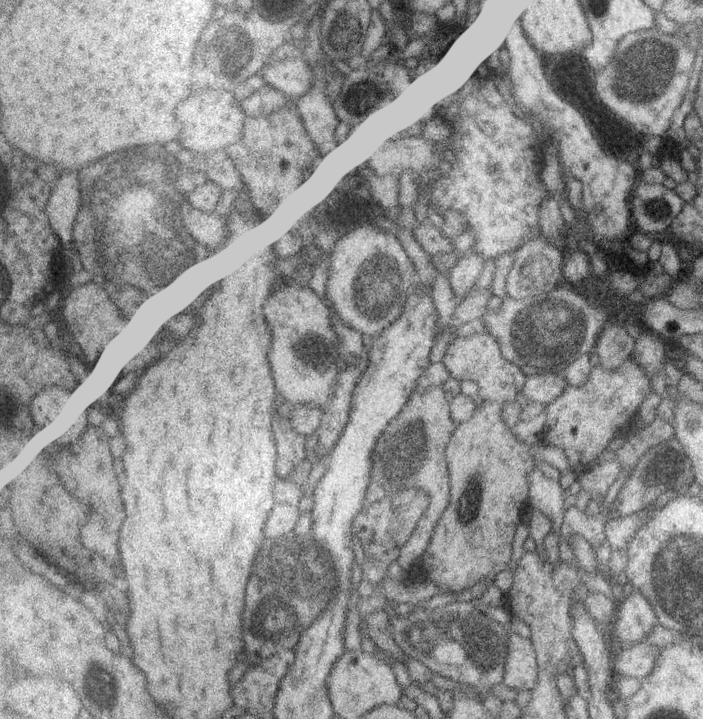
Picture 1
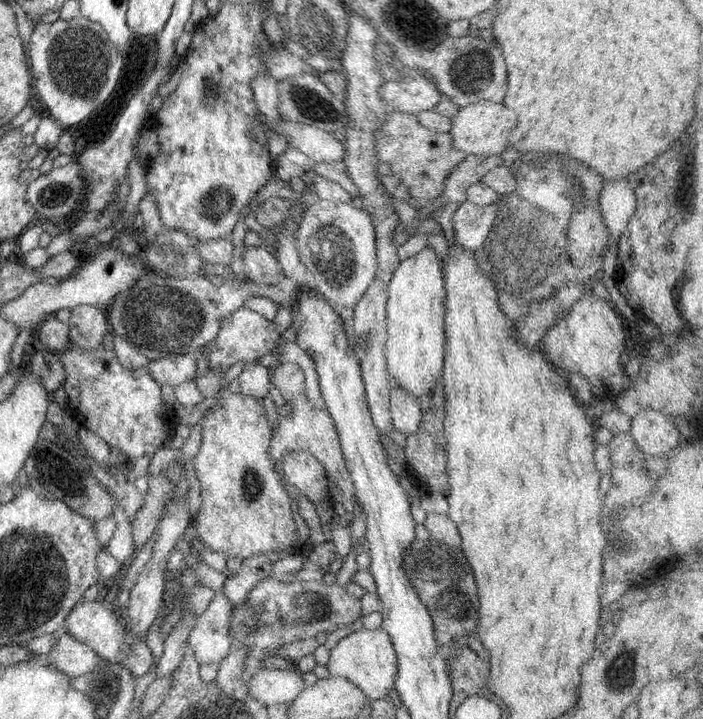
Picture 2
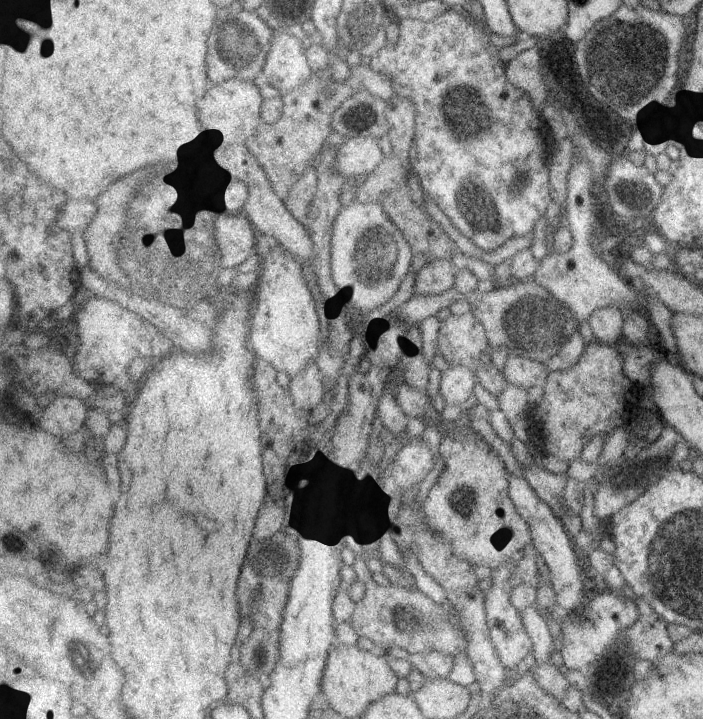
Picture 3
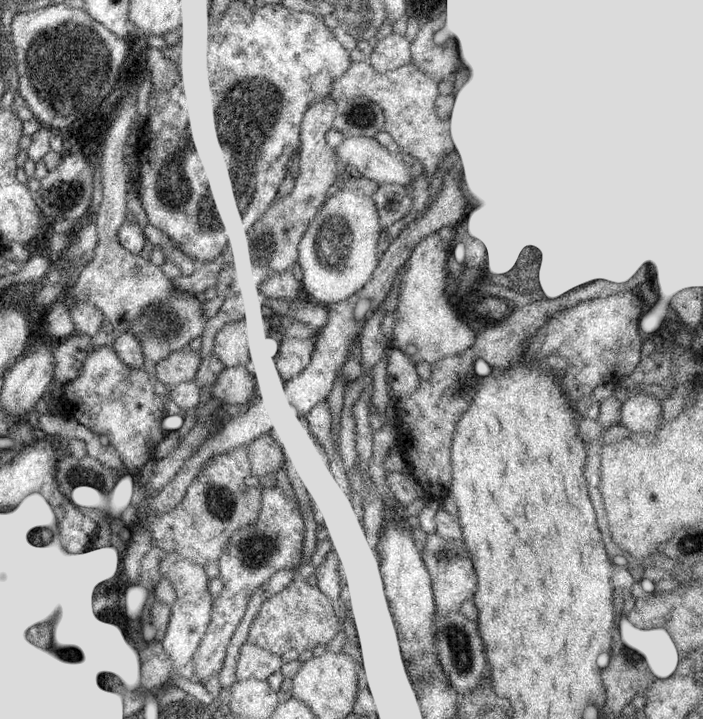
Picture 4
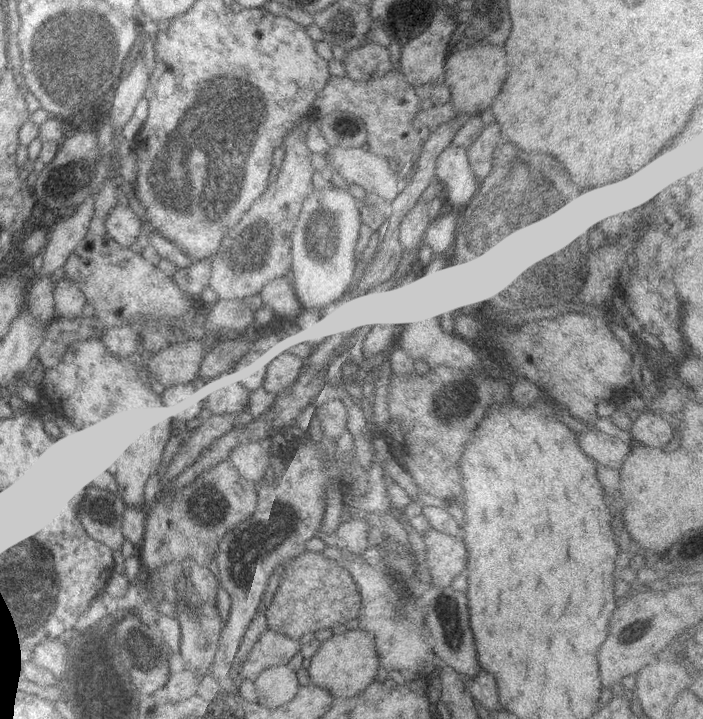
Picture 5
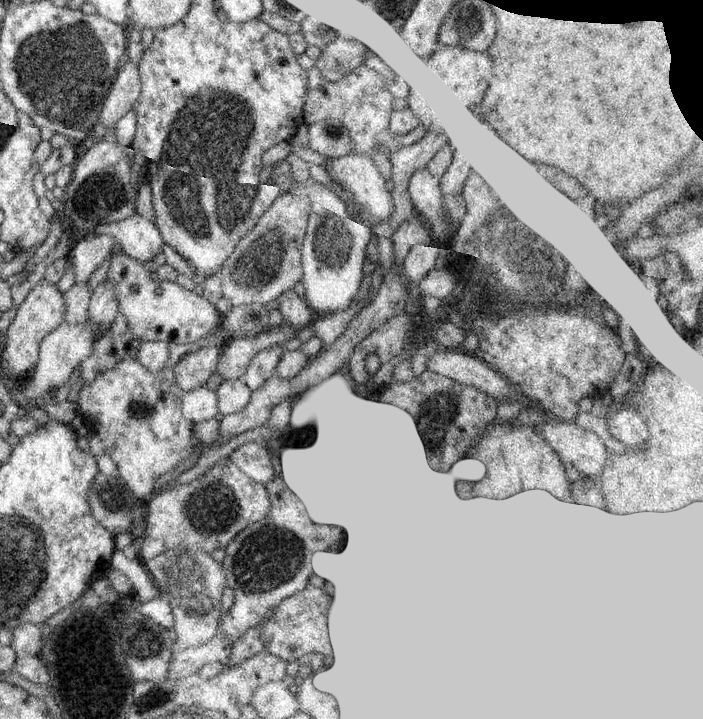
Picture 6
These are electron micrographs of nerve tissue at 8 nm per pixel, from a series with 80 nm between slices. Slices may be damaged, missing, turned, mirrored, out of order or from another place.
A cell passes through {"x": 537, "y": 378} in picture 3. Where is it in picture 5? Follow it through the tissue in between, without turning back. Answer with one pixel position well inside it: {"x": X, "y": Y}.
{"x": 177, "y": 368}

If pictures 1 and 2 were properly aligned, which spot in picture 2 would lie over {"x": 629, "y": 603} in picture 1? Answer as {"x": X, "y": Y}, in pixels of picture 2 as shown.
{"x": 93, "y": 603}

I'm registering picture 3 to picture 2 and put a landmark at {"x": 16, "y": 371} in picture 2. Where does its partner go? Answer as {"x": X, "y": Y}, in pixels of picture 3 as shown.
{"x": 683, "y": 371}

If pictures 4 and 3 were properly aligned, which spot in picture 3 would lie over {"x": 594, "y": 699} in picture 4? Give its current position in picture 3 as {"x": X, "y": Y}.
{"x": 126, "y": 704}

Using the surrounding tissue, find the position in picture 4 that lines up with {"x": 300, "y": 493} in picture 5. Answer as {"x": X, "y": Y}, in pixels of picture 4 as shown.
{"x": 289, "y": 515}

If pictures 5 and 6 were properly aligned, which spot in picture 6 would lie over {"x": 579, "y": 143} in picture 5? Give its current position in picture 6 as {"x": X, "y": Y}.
{"x": 586, "y": 152}

